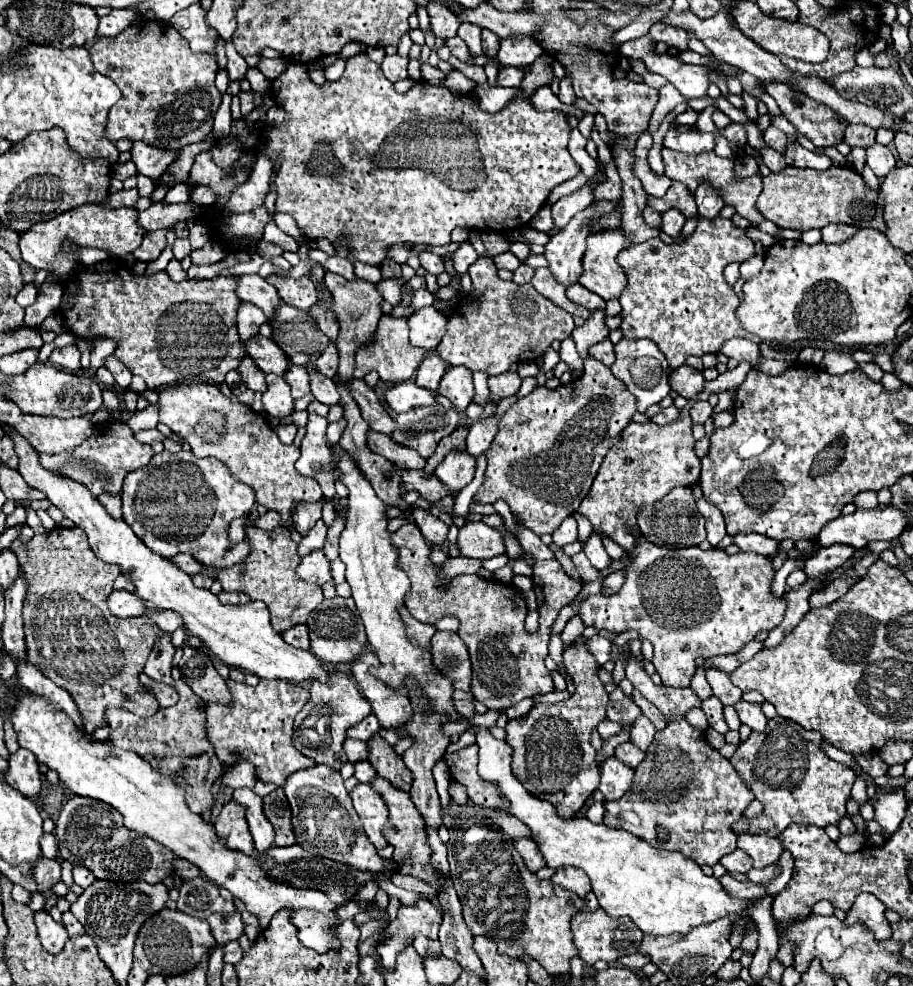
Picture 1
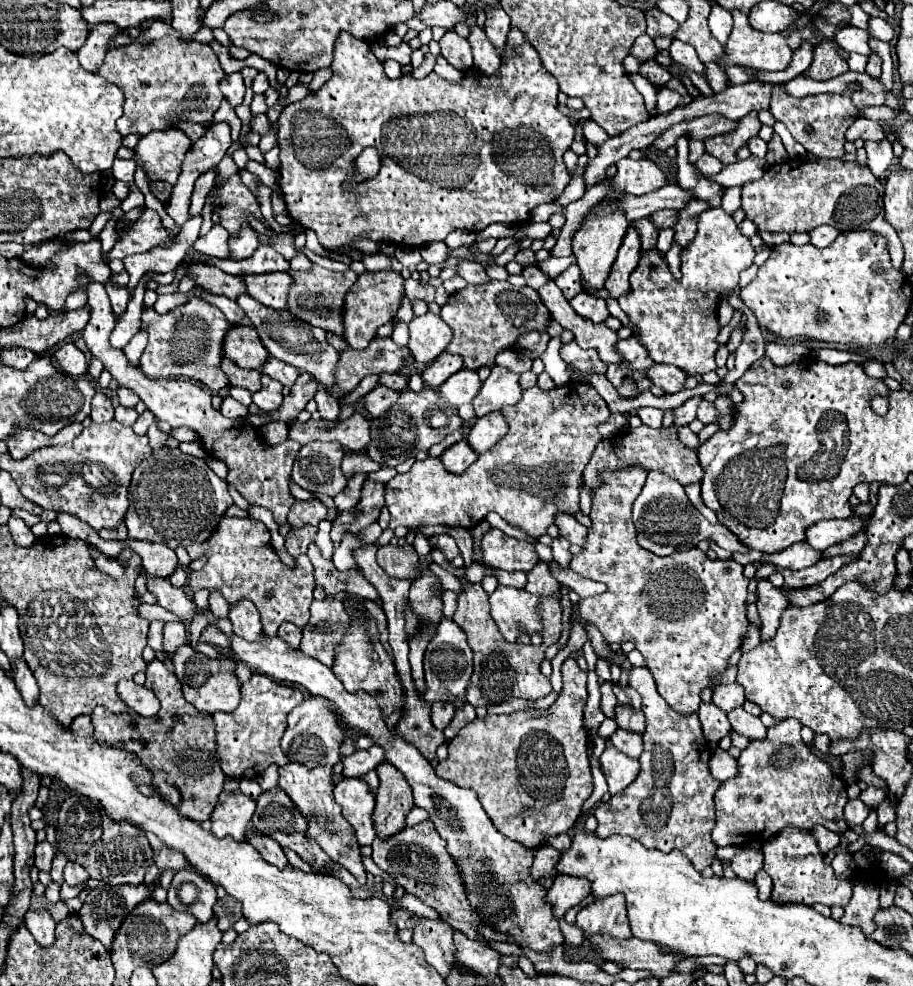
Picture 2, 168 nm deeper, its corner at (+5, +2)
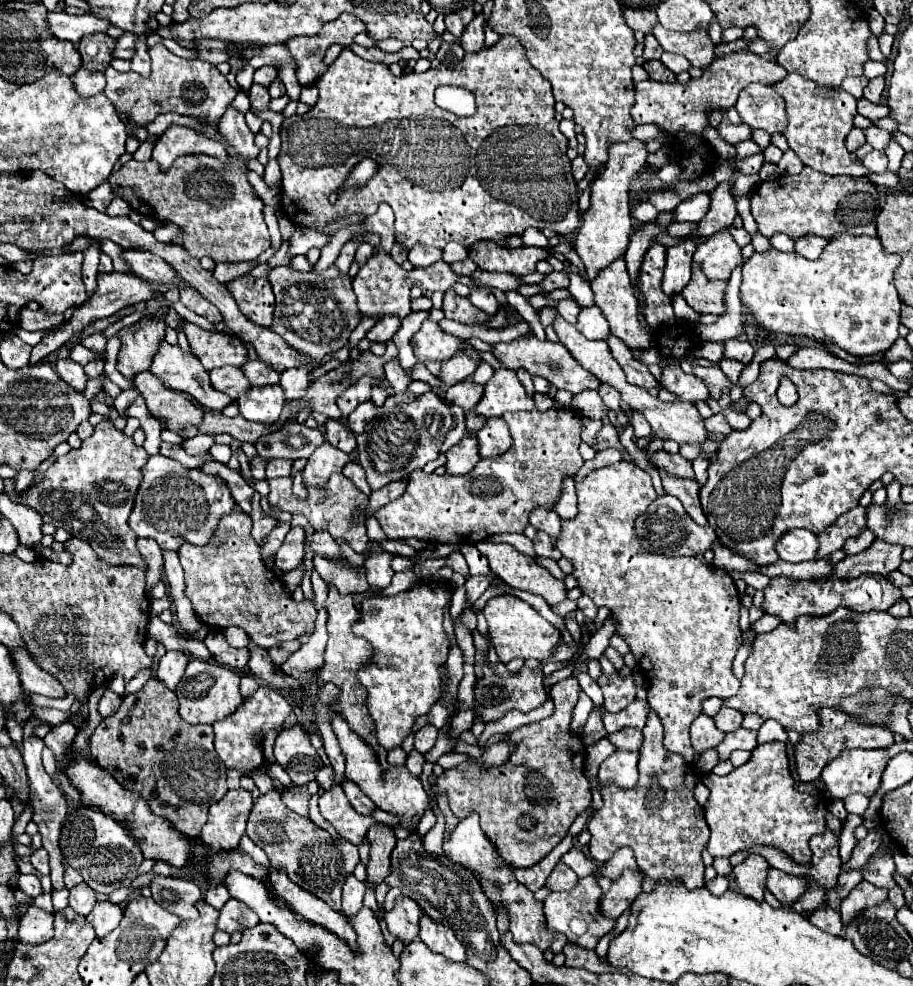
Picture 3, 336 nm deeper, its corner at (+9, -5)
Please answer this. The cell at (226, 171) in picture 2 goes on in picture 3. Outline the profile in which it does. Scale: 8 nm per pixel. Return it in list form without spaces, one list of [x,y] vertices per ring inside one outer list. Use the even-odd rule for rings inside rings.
[[[171,125],[163,133],[163,137],[157,141],[153,149],[153,159],[161,165],[163,171],[167,171],[177,157],[198,153],[213,155],[223,161],[227,159],[227,153],[217,139],[205,137],[201,131],[191,129],[191,127]]]

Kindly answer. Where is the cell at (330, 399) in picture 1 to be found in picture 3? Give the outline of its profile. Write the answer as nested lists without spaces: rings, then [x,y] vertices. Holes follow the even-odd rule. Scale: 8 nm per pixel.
[[[329,419],[325,425],[325,439],[341,449],[343,453],[353,453],[355,451],[355,433],[351,433],[341,421],[333,421]]]

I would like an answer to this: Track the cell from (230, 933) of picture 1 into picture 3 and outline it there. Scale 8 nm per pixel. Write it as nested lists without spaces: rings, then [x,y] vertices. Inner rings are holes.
[[[229,899],[225,903],[225,907],[221,909],[221,917],[219,917],[217,927],[231,935],[235,931],[243,933],[245,929],[251,929],[257,923],[259,923],[259,917],[255,915],[255,911],[251,911],[245,903],[241,903],[237,899]]]

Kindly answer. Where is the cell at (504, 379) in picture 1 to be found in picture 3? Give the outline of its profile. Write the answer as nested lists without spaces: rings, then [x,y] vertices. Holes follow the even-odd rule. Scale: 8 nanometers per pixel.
[[[499,367],[485,385],[485,393],[475,411],[483,417],[501,417],[507,411],[533,411],[535,403],[519,383],[515,371]]]

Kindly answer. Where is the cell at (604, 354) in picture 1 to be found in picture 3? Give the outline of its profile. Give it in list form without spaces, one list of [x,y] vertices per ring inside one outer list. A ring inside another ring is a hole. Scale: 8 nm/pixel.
[[[517,337],[511,343],[495,343],[493,351],[491,351],[501,365],[505,365],[511,371],[517,369],[525,369],[529,375],[539,375],[543,379],[547,379],[551,385],[555,385],[557,389],[565,389],[571,391],[573,395],[585,391],[585,389],[599,389],[599,379],[595,375],[591,375],[589,371],[585,371],[579,361],[575,361],[571,357],[571,353],[561,345],[561,343],[551,343],[551,341],[539,341],[537,337]]]

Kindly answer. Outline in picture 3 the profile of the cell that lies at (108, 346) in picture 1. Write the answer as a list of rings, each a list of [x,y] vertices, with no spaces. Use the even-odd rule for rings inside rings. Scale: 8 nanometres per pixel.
[[[77,343],[73,349],[71,349],[71,355],[69,355],[73,361],[77,361],[79,365],[85,366],[85,363],[89,363],[93,357],[95,357],[95,353],[93,351],[89,351],[89,349],[85,349],[81,343]]]

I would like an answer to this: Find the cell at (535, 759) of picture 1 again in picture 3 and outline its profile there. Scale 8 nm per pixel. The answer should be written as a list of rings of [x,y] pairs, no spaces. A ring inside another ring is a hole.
[[[569,677],[553,685],[551,695],[555,701],[555,713],[549,719],[523,725],[511,733],[507,741],[517,741],[519,747],[505,765],[483,769],[465,763],[457,769],[445,771],[437,779],[437,785],[431,787],[435,793],[447,791],[449,807],[455,817],[465,819],[475,811],[481,817],[483,833],[511,867],[537,865],[555,845],[561,843],[577,815],[591,805],[589,781],[583,775],[585,747],[581,737],[573,735],[569,729],[571,713],[579,697],[579,683]],[[521,815],[535,817],[535,829],[519,829],[517,819]]]

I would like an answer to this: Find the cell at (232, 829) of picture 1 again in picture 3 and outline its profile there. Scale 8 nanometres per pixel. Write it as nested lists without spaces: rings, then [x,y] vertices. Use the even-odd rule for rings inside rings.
[[[231,789],[225,797],[209,807],[209,819],[201,831],[203,843],[213,851],[237,849],[241,835],[245,833],[245,823],[251,813],[253,799],[245,789]]]

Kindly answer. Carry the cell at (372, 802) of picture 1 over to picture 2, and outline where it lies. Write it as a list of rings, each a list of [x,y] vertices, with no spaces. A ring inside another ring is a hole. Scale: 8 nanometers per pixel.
[[[343,778],[337,786],[335,786],[335,800],[343,806],[343,816],[347,818],[347,822],[355,828],[357,832],[357,840],[361,846],[369,846],[375,838],[375,824],[371,824],[371,812],[375,808],[375,794],[369,788],[367,782],[359,780],[359,778]]]

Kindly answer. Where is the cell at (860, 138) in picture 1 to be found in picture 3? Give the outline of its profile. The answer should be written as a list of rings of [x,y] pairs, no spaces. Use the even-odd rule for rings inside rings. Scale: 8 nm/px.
[[[851,129],[849,131],[849,135],[847,135],[847,139],[845,139],[845,147],[847,147],[847,151],[857,151],[861,145],[865,143],[865,135],[863,135],[863,131],[861,129]]]

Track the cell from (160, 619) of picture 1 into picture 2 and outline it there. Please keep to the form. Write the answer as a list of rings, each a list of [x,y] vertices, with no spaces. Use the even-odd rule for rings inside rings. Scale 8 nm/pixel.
[[[165,622],[165,628],[163,628],[163,646],[165,646],[165,652],[171,656],[185,642],[187,642],[185,624],[183,622]]]

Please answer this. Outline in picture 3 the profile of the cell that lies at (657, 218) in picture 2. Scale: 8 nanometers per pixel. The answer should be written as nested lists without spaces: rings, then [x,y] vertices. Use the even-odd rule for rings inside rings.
[[[671,223],[669,227],[667,227],[667,233],[669,235],[673,235],[673,237],[679,237],[679,239],[683,239],[683,237],[687,237],[687,235],[691,235],[693,231],[695,231],[695,227],[697,227],[697,223]]]

